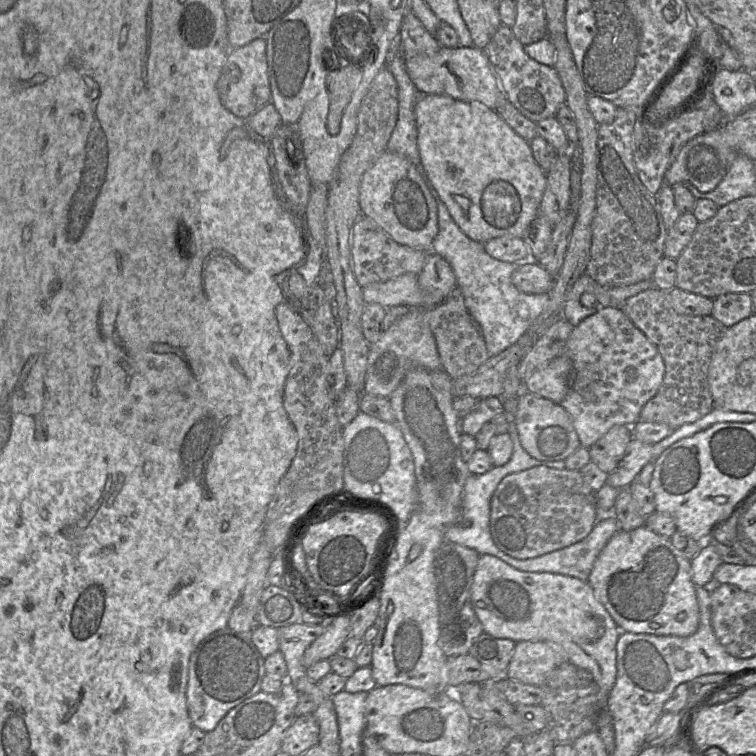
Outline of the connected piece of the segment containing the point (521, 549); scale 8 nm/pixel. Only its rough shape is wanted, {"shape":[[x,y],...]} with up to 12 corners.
{"shape":[[577,470],[508,474],[495,545],[522,560],[583,540],[596,494]]}

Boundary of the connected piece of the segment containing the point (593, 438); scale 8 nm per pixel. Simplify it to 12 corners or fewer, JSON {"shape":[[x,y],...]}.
{"shape":[[620,307],[574,327],[560,405],[581,446],[632,426],[665,364]]}

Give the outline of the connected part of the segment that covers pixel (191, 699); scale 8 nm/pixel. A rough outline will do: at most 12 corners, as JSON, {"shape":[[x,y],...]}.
{"shape":[[226,626],[189,660],[193,727],[213,731],[261,691],[249,632]]}

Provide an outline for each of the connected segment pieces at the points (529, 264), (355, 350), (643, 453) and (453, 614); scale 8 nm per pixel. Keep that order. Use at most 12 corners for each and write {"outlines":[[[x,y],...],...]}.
{"outlines":[[[535,260],[522,262],[512,283],[527,294],[549,293],[553,278]],[[385,65],[329,184],[326,259],[347,387],[363,393],[370,345],[351,233],[361,177],[398,117]],[[633,438],[607,484],[629,487],[653,461],[653,445]],[[443,540],[434,557],[439,646],[467,654],[483,627],[470,600],[480,554]]]}

